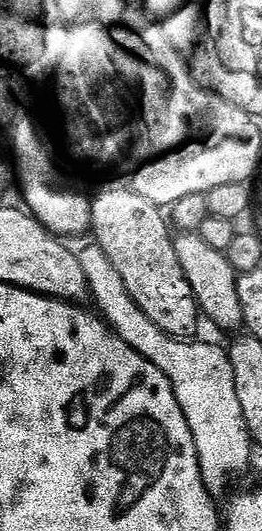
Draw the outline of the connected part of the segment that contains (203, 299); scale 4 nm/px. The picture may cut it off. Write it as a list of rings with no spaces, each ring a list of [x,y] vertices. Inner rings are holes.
[[[179,234],[174,241],[176,257],[180,261],[180,269],[184,269],[184,277],[188,285],[192,285],[194,299],[198,302],[199,312],[206,315],[222,331],[243,330],[242,310],[240,309],[240,293],[238,292],[239,272],[225,254],[204,245],[200,236],[195,234]]]

